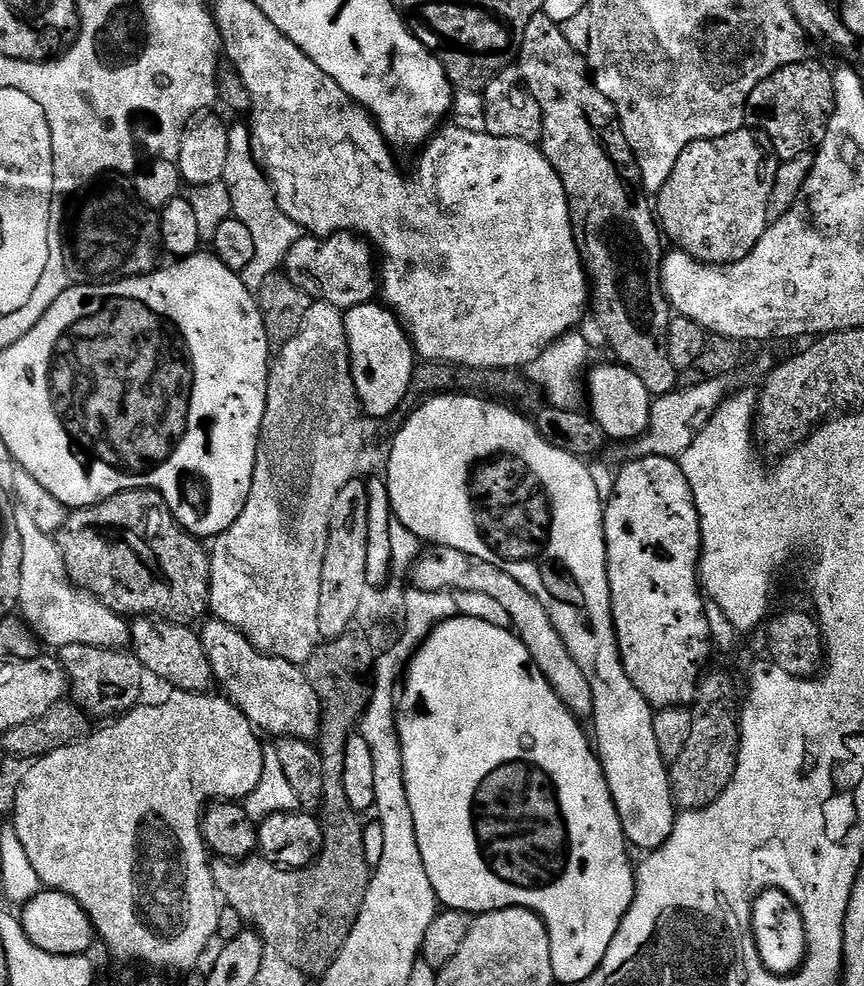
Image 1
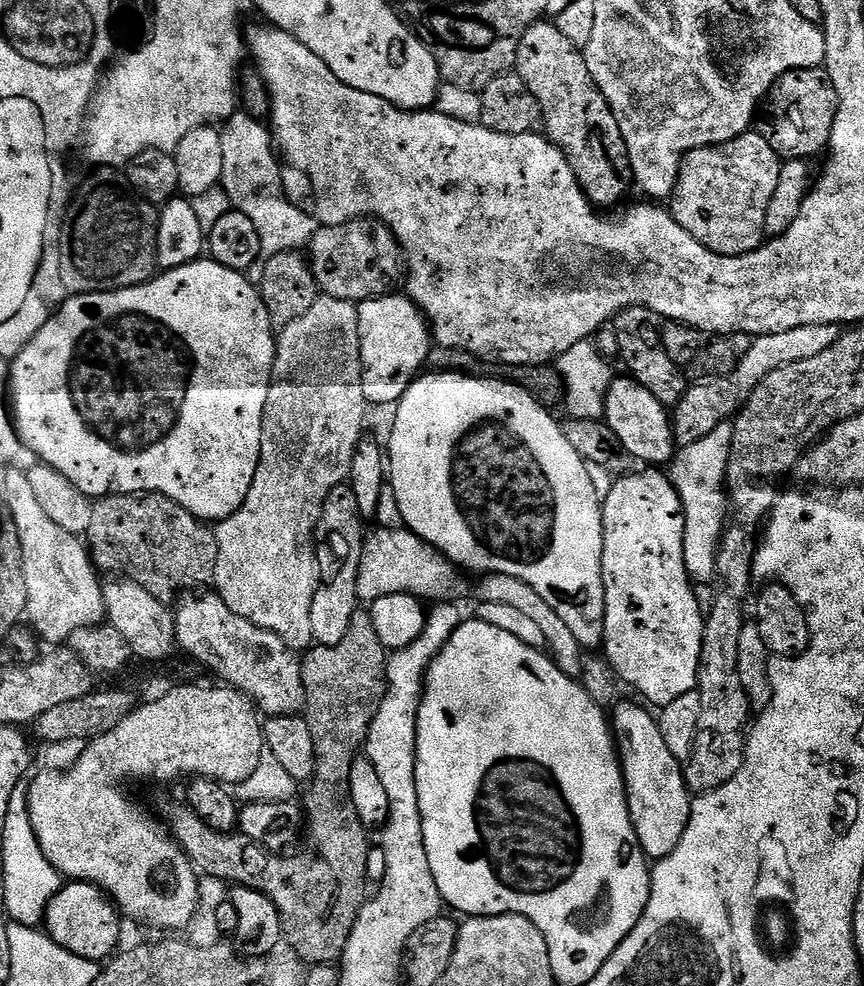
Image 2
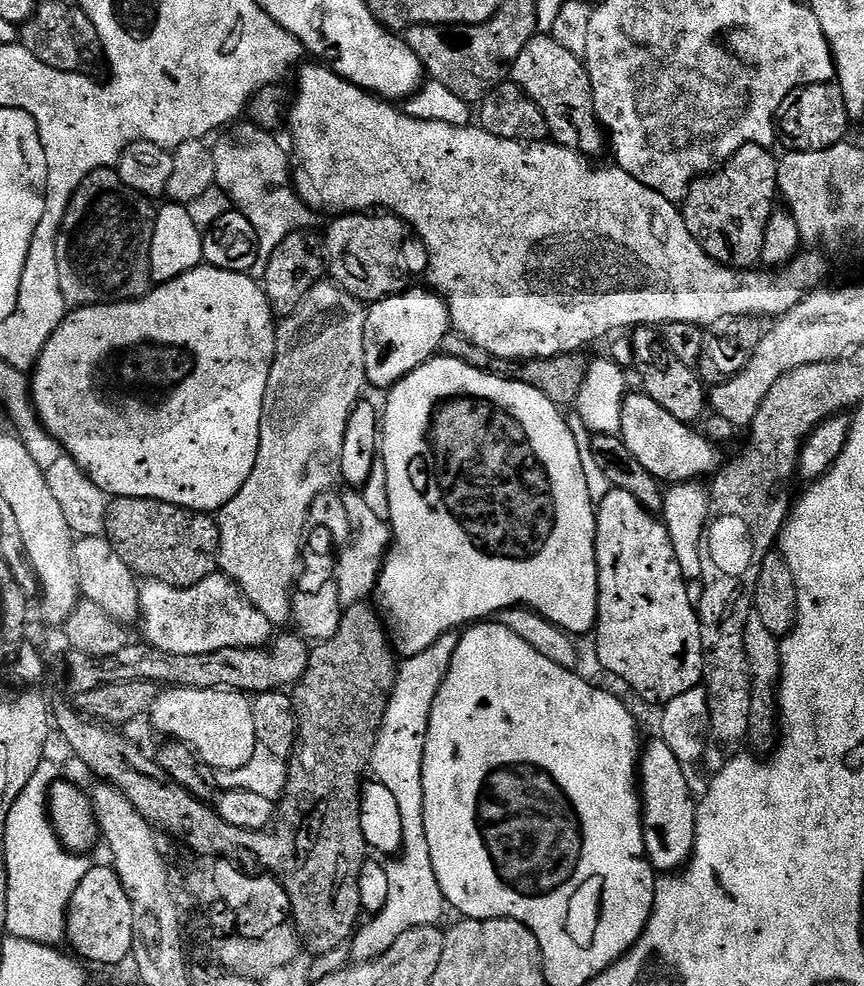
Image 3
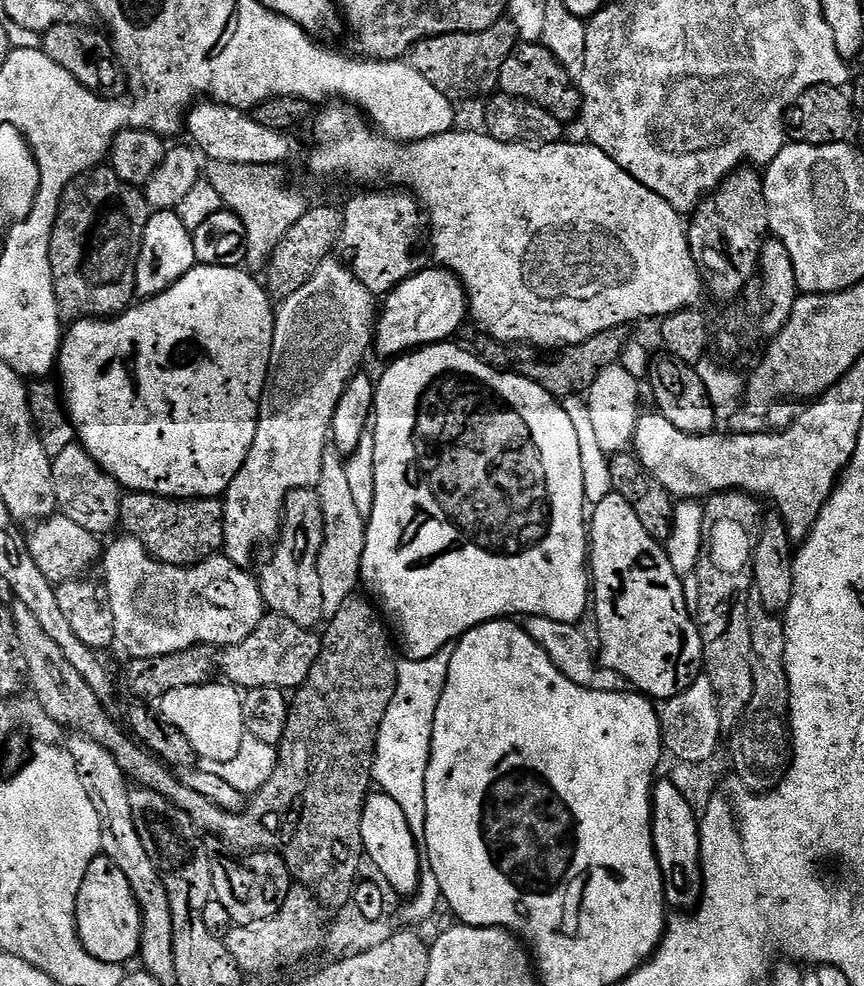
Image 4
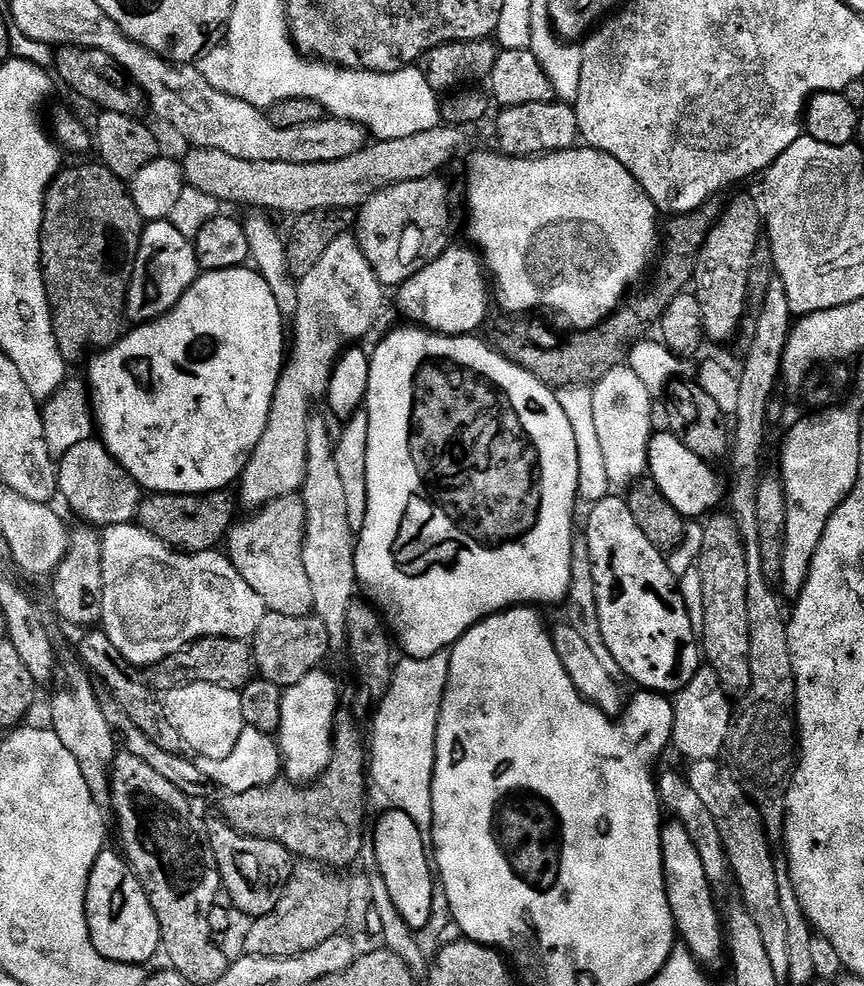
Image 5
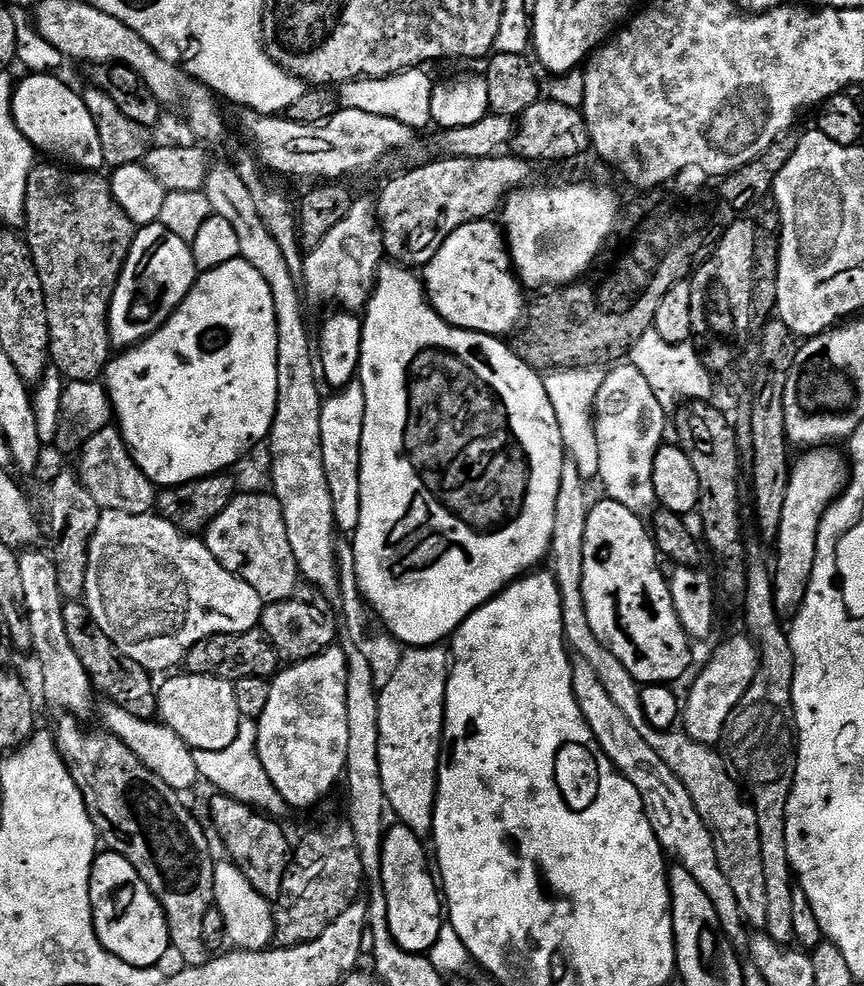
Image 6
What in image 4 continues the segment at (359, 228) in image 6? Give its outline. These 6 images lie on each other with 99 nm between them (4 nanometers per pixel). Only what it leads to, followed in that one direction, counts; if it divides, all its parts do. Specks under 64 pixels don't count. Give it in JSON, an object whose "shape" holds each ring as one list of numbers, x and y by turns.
{"shape":[[329,258,321,262,318,270,314,270,314,274,310,278,310,282,306,282,306,286,302,286,302,290,294,290,294,294,290,294,290,298,279,301,278,307,274,312,274,323,272,325,272,353,270,354,270,362,268,363,268,377,264,383,264,396,260,400,260,417,256,423,256,433,254,434,254,446,250,446,250,454,246,458,246,462,242,466,242,470,238,470,238,474,230,482,228,491,222,497,224,506,224,547,228,559,241,566,247,565,248,555,255,550,256,544,260,544,263,540,271,541,277,535,278,525,282,520,284,510,284,500,291,491,299,488,311,489,313,486,319,485,320,475,324,470,326,457,324,457,324,447,329,447,330,433,332,430,332,411,335,410,337,402,340,401,340,393,344,391,345,384,348,383,353,374,361,371,360,363,364,360,364,355,370,352,374,344,374,329,378,319,378,300,370,290,366,290,366,286,362,286,362,282,358,282,358,278,354,278,354,274,349,268,344,267,339,259]]}

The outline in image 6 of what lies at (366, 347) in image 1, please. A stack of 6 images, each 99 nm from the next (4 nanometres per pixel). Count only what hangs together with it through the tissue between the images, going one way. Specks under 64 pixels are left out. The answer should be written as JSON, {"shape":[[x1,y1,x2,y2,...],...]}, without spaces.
{"shape":[[491,219,475,220,466,226,458,226,446,242,442,242,442,250,430,258,430,262,422,269,424,290,432,308,447,324,455,328,465,328,471,332,484,332,488,336,507,337,521,327,526,316,525,293,512,267,512,257,508,255,508,241,499,223]]}

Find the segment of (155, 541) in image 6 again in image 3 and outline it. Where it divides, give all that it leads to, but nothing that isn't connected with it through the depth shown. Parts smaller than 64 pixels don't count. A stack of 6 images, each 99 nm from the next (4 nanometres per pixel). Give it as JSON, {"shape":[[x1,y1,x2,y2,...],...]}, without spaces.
{"shape":[[213,574,189,588,175,588,166,582,149,580,139,589,140,620,144,624,143,639,152,647,170,654,210,654,223,648,259,648,267,645,274,636,274,626,249,600,240,594,240,589,223,574]]}

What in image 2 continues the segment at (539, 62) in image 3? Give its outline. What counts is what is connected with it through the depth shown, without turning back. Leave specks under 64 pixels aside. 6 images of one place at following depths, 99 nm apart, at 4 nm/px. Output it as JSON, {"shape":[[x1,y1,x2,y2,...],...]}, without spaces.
{"shape":[[544,23,531,24,520,36,516,44,515,75,520,76,530,94,534,94,547,139,564,153,588,201,601,209,611,209,619,205,616,203,634,184,622,130,618,130,606,98,592,80,583,51,575,48,574,41,566,38,555,23]]}

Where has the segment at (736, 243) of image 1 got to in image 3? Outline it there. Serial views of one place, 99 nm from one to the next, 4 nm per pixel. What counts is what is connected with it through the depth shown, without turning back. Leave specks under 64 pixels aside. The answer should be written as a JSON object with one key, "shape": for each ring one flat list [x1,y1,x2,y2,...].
{"shape":[[757,144,742,146,734,155,724,161,723,165,695,180,688,185,688,194,682,201,682,211,686,230,706,250,711,260,716,260,730,268,747,268,761,263,762,238,766,230,766,222,772,216,774,205,778,200,776,187,777,157,769,149]]}

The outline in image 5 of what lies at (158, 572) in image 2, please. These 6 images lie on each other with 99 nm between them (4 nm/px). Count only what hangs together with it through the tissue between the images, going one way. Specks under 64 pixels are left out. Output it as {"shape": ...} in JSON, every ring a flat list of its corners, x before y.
{"shape":[[227,491,204,492,200,496,152,494,141,499,138,523,177,552,211,552,219,540,221,543,227,537,234,523,232,500,228,495]]}

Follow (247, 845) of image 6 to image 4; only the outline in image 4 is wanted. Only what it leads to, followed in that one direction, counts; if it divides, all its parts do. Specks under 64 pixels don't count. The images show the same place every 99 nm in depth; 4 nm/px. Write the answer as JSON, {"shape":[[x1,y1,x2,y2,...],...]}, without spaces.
{"shape":[[252,850,241,860,227,860,226,857,215,857,214,871,212,873,212,891,214,898,226,906,230,914,233,925,251,926,254,922,262,922,262,918,270,918,286,902,286,894,294,887,292,872,286,866,286,862,276,852,266,852,263,850]]}

